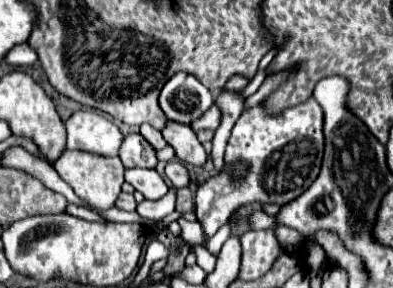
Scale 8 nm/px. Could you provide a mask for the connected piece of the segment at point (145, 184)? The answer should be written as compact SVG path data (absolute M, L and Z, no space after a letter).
M126 169L126 181L152 201L162 199L168 193L168 185L154 169Z

